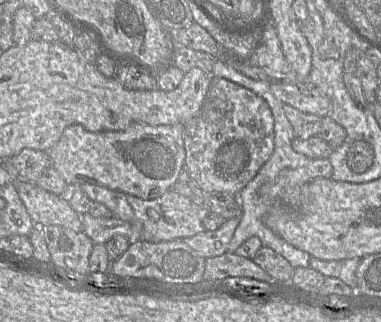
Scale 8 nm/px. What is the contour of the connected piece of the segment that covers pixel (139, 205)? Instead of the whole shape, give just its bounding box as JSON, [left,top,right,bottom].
[126,189,210,241]

